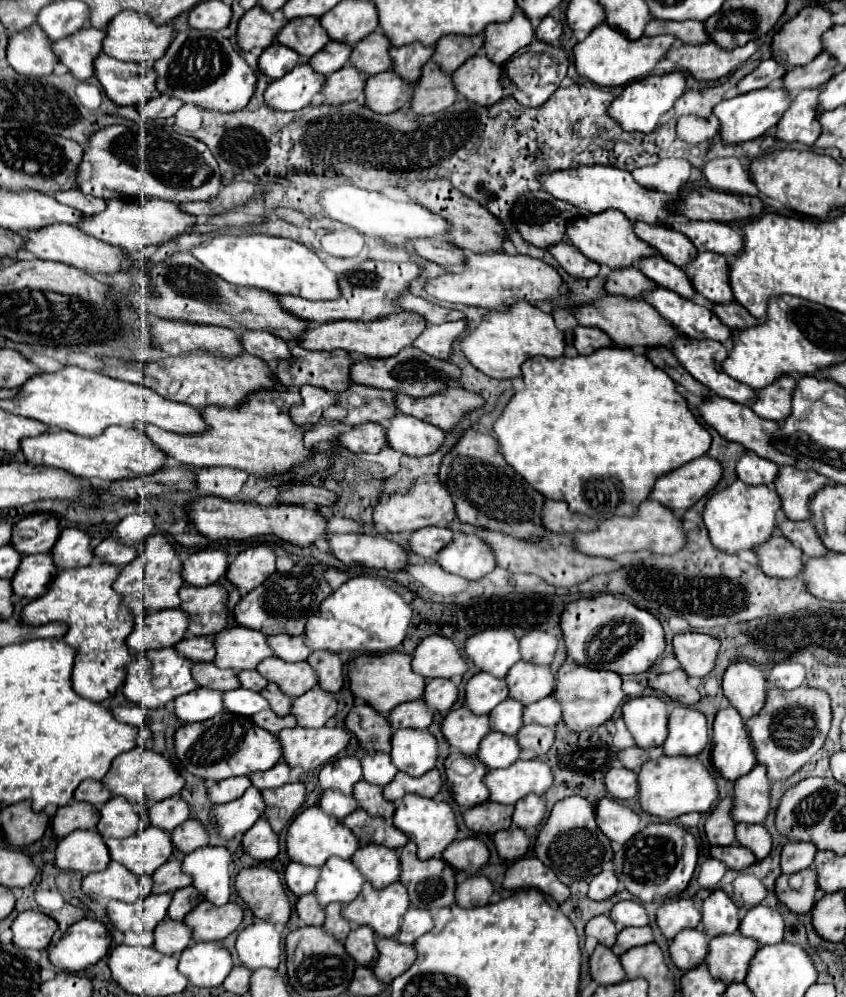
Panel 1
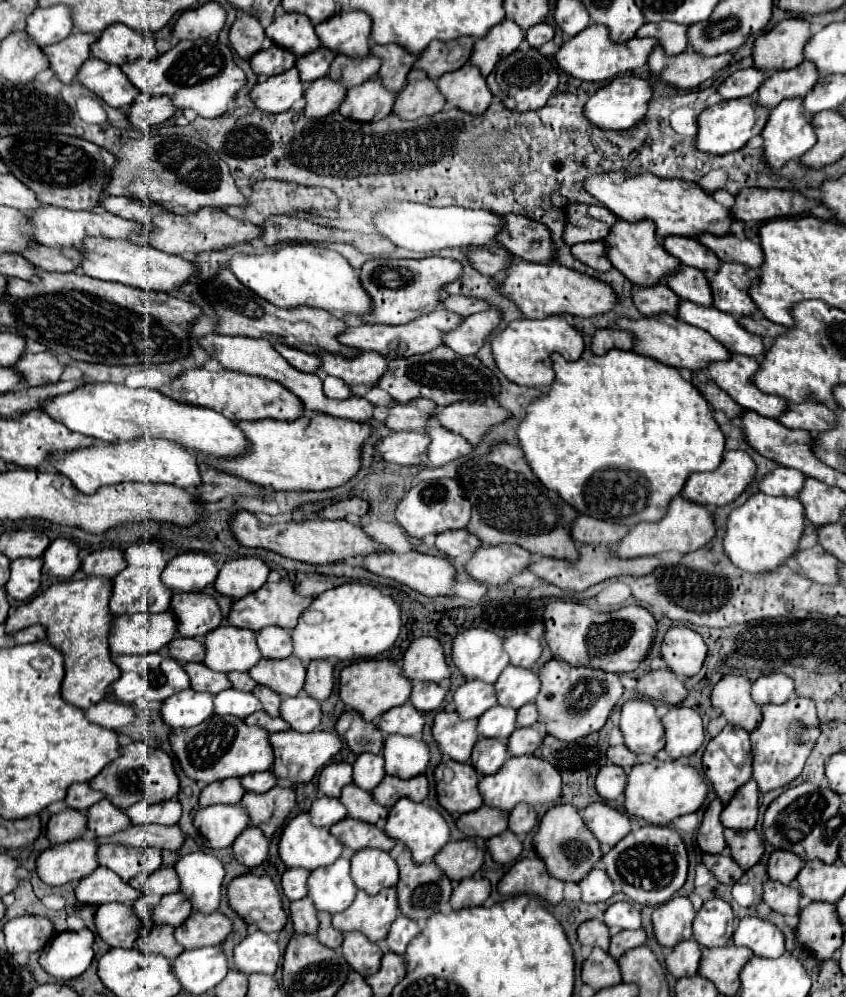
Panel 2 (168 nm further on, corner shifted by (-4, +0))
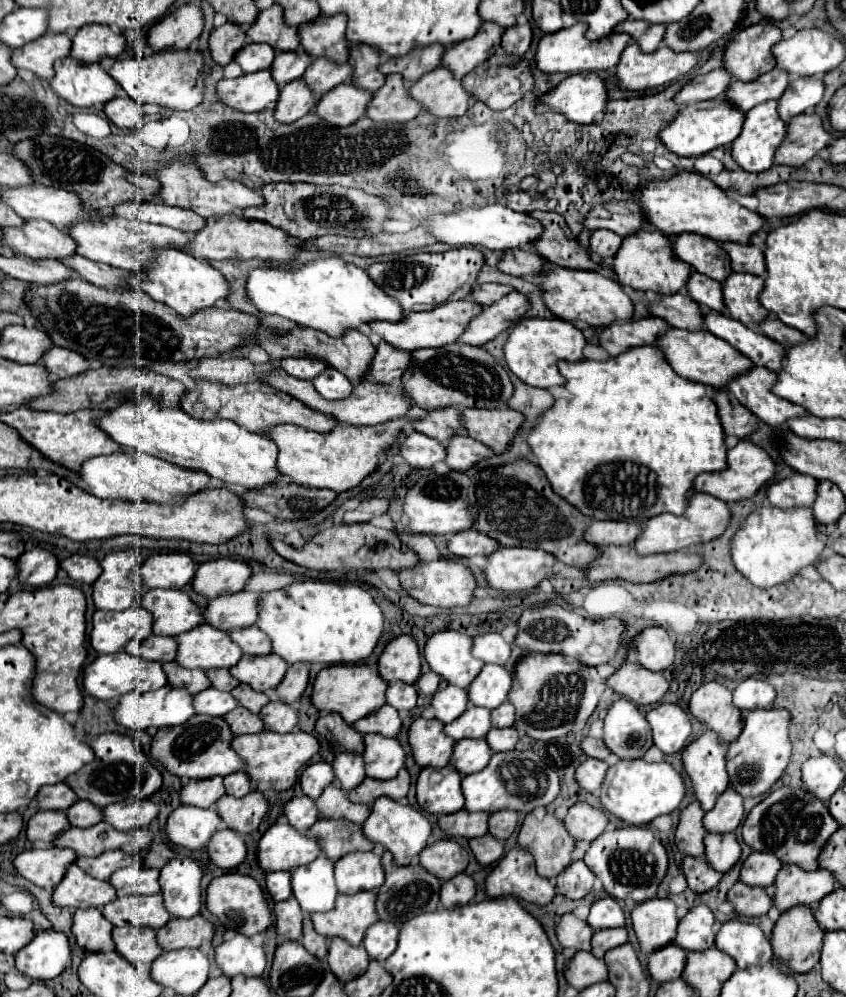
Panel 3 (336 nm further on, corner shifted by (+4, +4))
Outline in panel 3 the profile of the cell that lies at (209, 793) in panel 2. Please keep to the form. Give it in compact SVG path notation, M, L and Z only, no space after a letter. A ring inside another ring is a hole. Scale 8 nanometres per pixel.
M223 777L193 779L181 789L181 803L195 807L213 807L225 795Z

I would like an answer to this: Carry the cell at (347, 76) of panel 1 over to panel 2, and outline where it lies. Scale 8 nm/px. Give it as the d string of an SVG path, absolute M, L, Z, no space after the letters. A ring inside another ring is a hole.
M321 77L309 83L309 87L305 89L305 101L307 101L303 109L305 117L319 119L337 111L345 99L345 93L347 89L341 87L341 83L333 83L333 79L329 77Z

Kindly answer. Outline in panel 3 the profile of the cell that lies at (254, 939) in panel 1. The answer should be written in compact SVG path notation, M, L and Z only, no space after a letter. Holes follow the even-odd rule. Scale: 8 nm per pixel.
M241 933L215 949L215 961L227 977L261 975L267 965L265 949Z

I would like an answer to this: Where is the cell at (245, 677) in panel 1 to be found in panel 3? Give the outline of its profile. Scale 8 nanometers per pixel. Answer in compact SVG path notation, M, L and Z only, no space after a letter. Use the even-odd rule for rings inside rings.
M225 667L209 669L207 675L209 675L209 679L211 679L211 685L217 687L217 689L221 689L221 691L233 691L233 689L239 685L239 681L237 681L237 679L229 673L229 669L225 669Z

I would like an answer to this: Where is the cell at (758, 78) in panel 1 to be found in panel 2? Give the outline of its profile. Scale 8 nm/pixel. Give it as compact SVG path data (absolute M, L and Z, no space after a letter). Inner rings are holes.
M751 67L751 69L741 69L731 73L719 87L717 87L717 95L721 95L723 99L739 99L739 97L747 97L753 95L759 85L765 81L765 73Z

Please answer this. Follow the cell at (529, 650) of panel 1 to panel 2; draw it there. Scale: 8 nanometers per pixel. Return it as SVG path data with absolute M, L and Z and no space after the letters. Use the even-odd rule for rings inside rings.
M515 633L505 639L505 653L517 667L531 667L541 655L541 643L525 633Z

